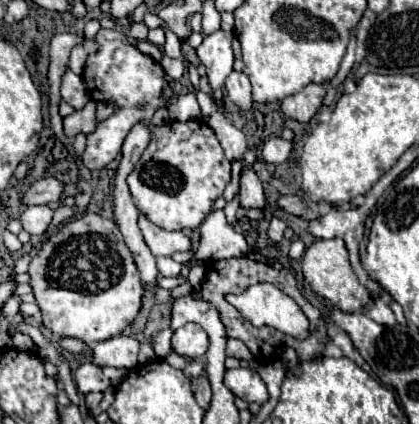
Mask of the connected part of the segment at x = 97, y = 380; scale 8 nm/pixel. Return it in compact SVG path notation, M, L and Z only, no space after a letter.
M83 363L75 375L75 385L77 385L77 391L81 395L87 395L87 393L93 393L93 391L105 391L109 387L109 379L103 375L103 371L93 365L93 363Z

